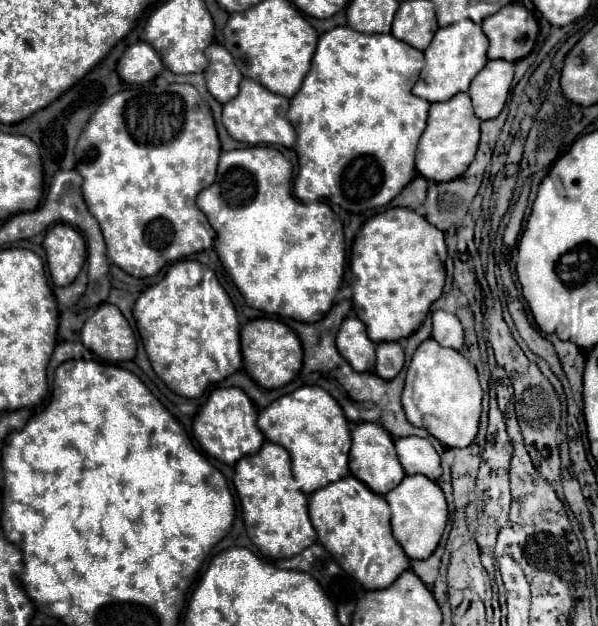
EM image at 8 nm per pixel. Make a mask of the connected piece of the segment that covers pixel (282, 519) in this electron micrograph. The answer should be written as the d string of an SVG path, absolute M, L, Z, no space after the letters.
M265 442L253 456L243 456L235 466L233 484L241 502L247 536L267 558L291 558L317 540L307 514L307 496L293 478L291 456L279 444Z

